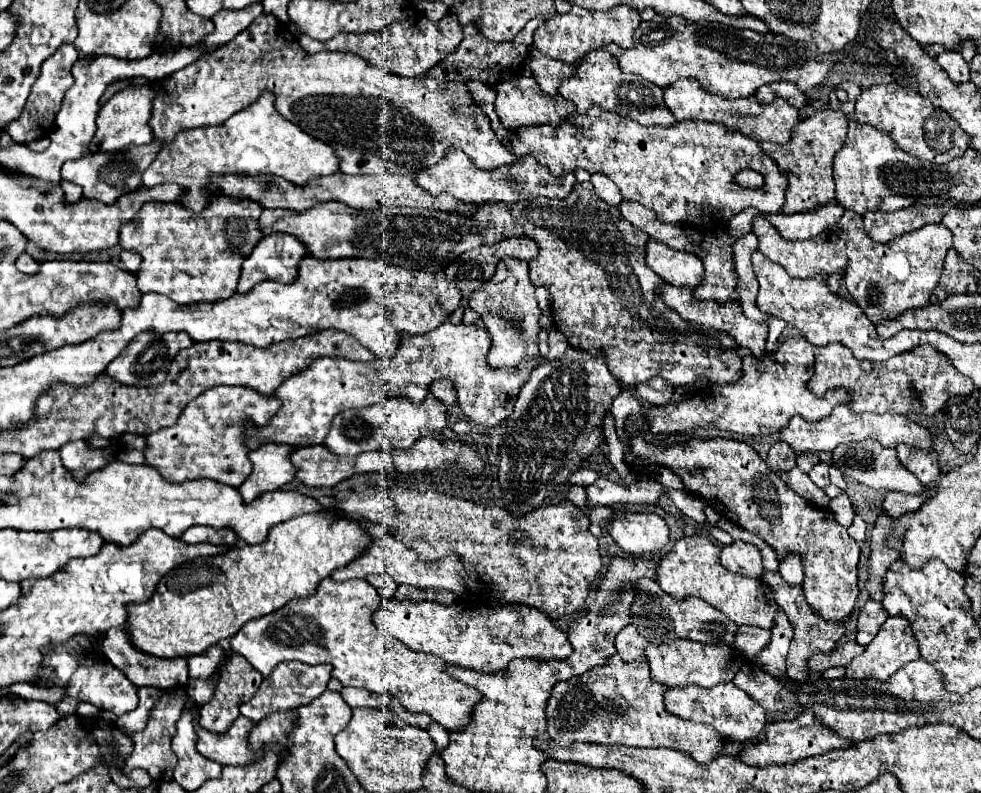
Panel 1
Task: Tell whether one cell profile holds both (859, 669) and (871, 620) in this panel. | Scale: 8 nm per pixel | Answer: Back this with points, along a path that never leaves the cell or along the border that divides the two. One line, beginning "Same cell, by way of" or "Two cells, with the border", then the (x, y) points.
Two cells, with the border (866, 647), (877, 636), (881, 626), (888, 617)

